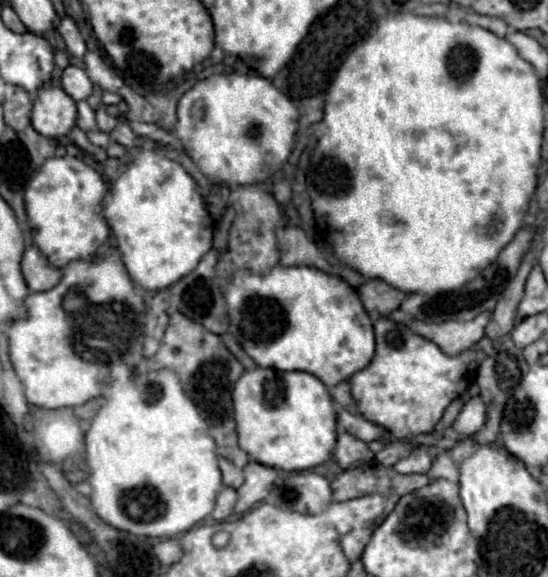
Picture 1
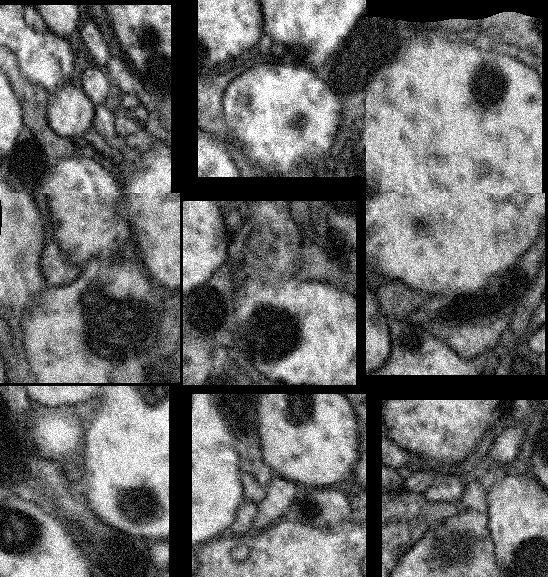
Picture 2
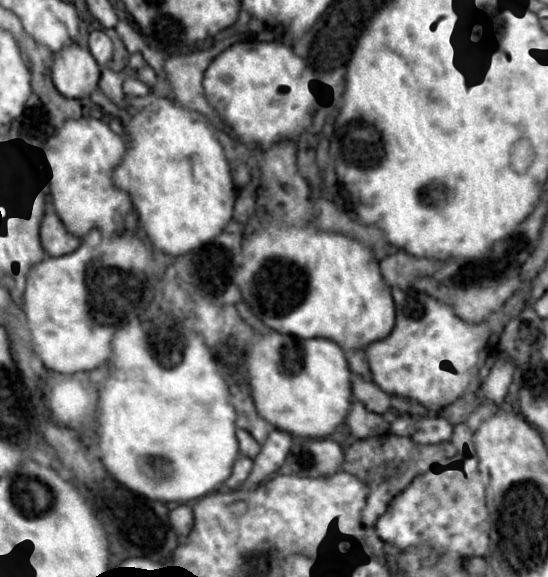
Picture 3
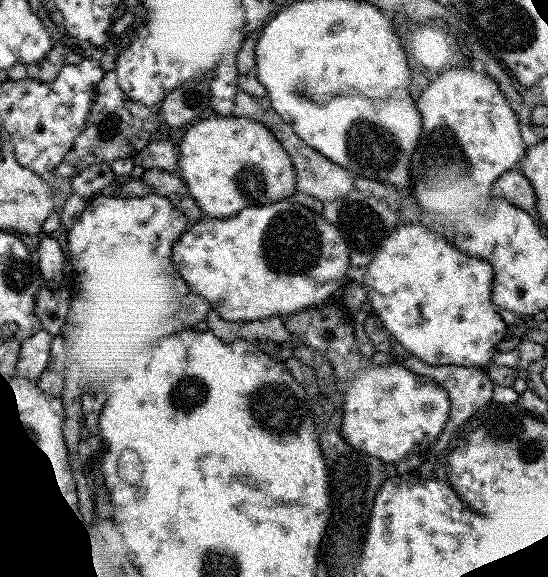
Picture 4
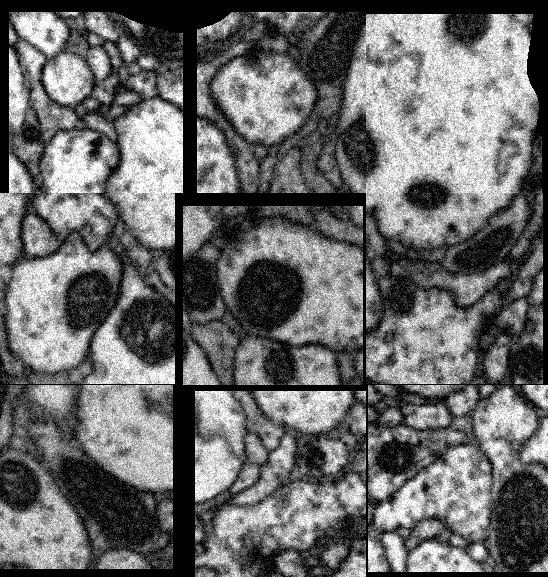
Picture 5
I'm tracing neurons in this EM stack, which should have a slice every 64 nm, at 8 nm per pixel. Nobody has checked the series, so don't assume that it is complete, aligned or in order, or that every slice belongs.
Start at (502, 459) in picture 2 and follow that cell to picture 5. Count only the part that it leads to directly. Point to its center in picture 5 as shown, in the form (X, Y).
(495, 362)

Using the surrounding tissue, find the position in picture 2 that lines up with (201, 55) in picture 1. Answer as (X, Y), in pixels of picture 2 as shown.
(249, 44)

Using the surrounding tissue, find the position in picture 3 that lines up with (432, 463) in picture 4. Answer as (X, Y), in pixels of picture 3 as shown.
(247, 26)

